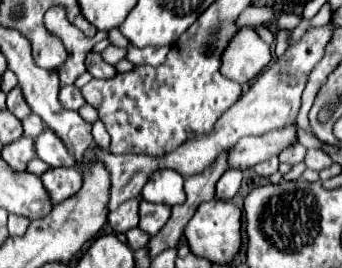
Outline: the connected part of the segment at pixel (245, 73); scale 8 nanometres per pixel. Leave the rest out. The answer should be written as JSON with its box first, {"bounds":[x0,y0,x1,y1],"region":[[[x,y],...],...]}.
{"bounds":[221,27,271,83],"region":[[[243,27],[235,33],[221,55],[221,75],[231,81],[247,83],[271,63],[271,49],[251,29]]]}

